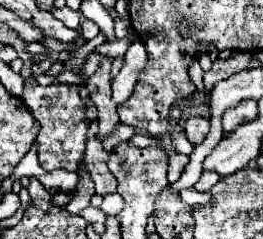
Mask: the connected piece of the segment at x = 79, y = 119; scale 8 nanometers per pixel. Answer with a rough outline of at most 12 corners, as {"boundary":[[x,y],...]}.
{"boundary":[[25,80],[43,170],[77,170],[85,102],[73,84]]}

